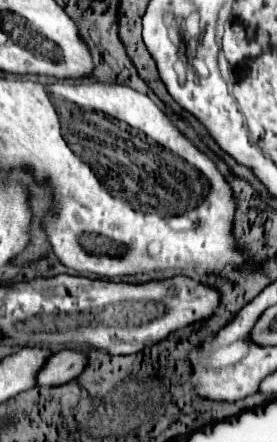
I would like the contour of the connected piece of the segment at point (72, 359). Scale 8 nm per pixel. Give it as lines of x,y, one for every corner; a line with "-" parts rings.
62,348
48,358
38,374
38,386
60,386
80,376
88,366
88,354
74,348

